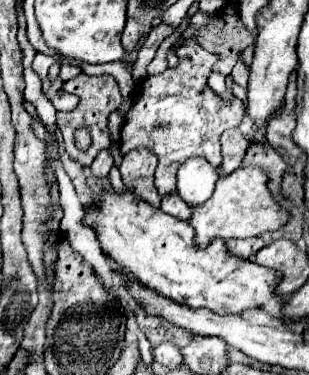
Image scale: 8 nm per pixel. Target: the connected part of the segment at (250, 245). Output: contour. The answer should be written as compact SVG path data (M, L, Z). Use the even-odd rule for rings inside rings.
M260 237L256 239L228 239L226 247L232 255L240 259L254 259L254 255L264 247L264 241Z

